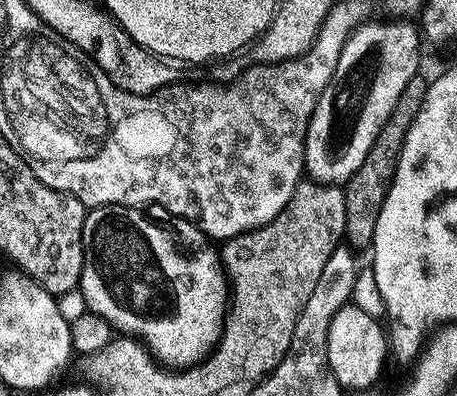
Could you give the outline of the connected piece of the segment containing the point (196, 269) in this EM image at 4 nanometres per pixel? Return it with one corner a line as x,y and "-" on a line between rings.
98,205
90,208
85,215
83,223
83,247
85,248
85,258
83,259
83,271
81,272
80,291
83,299
86,300
88,312
105,318
114,330
125,335
134,335
147,340
148,348
153,355
162,362
176,365
189,365
204,358
210,350
216,346
221,337
221,330
227,312
227,279
224,275
223,262
218,250
213,250
214,242
205,236
202,229
197,229
189,221
180,219
170,220
170,225
160,225
157,221
152,221
149,217
144,217
140,208
132,205

